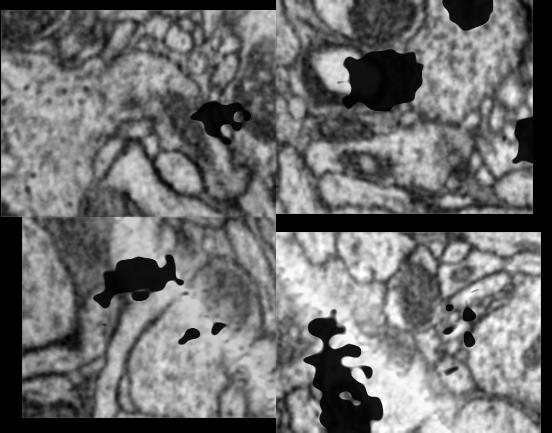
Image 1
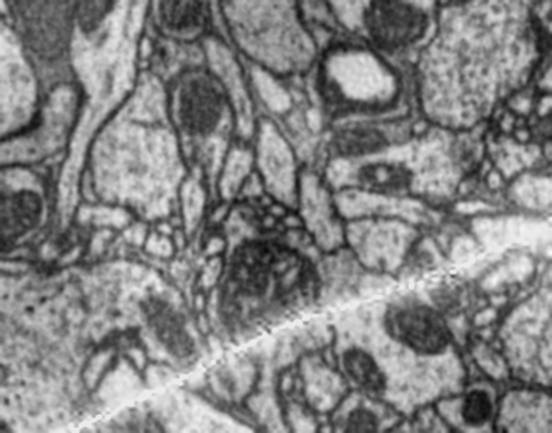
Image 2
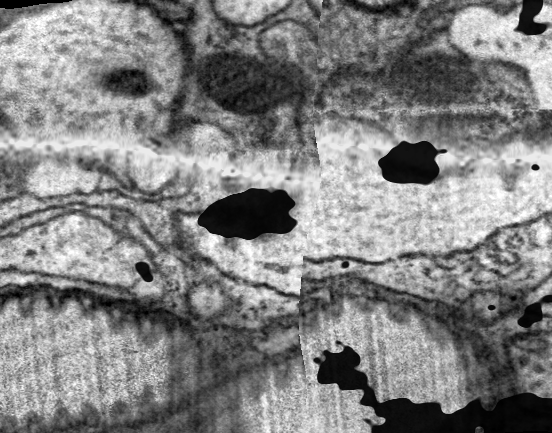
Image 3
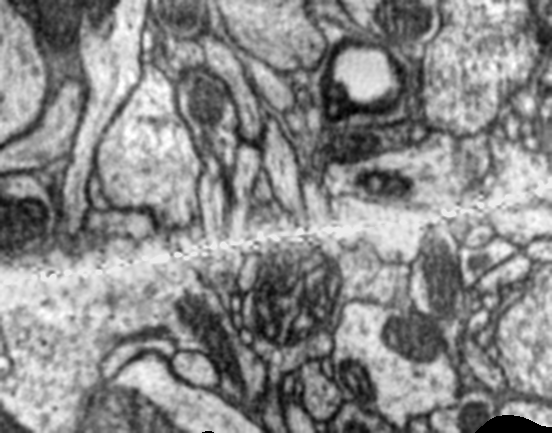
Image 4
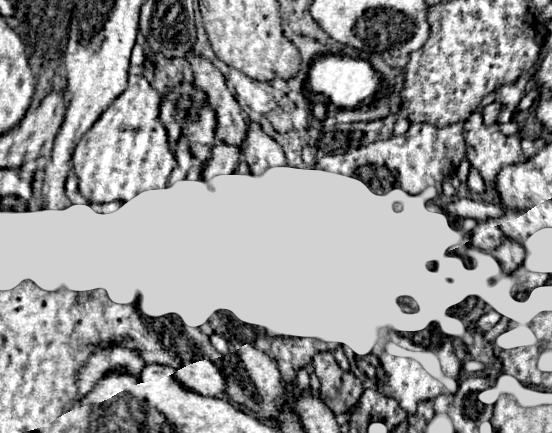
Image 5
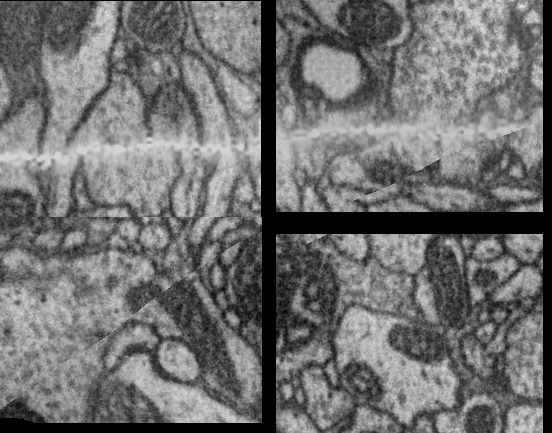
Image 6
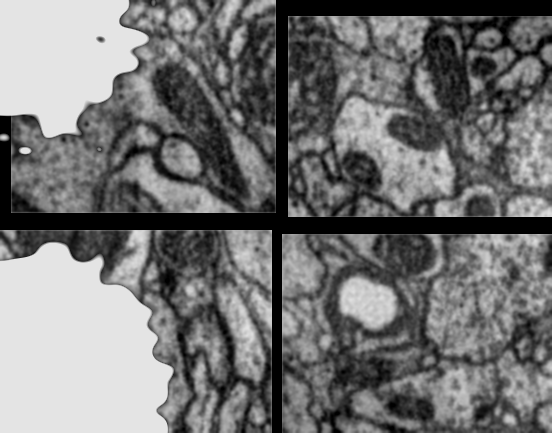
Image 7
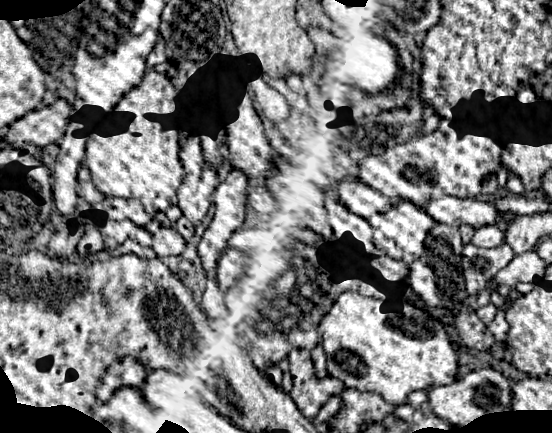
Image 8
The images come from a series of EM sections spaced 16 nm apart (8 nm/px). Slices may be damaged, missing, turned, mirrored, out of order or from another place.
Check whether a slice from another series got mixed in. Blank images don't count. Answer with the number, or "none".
3

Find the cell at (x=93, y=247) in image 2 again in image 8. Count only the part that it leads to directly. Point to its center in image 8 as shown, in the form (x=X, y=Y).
(x=114, y=233)

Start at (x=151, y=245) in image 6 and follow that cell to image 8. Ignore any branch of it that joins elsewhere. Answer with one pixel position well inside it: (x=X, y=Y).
(x=169, y=243)

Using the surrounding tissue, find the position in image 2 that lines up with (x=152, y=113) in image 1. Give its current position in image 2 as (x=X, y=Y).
(x=137, y=322)

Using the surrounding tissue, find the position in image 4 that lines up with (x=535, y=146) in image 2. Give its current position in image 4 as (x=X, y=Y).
(x=541, y=156)

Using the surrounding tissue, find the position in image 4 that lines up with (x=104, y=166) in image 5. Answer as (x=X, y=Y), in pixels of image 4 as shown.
(x=130, y=166)

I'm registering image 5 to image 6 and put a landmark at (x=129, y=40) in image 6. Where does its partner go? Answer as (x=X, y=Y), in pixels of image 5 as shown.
(x=146, y=46)

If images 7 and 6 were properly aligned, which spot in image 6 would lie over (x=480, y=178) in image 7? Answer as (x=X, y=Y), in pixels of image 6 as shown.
(x=480, y=388)

